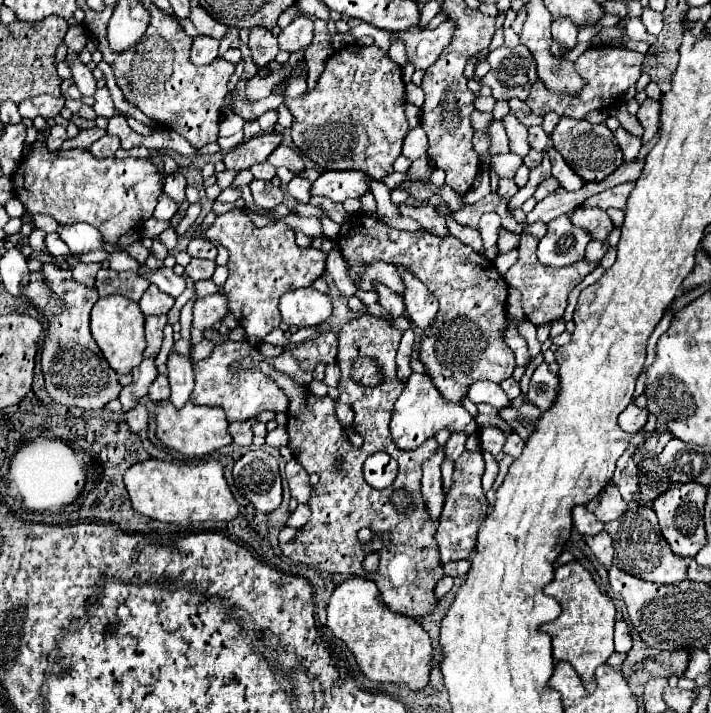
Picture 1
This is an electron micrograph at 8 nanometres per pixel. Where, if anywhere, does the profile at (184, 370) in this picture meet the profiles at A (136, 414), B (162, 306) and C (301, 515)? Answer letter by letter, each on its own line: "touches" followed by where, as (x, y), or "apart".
A: apart
B: apart
C: apart

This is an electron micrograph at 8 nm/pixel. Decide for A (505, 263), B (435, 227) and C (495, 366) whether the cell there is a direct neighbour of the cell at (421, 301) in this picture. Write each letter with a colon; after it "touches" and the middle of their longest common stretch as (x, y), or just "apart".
A: apart
B: apart
C: touches (426, 287)

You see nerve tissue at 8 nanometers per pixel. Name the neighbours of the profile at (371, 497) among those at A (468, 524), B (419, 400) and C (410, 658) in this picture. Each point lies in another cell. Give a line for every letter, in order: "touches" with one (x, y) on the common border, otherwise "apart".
A: touches (437, 543)
B: touches (391, 433)
C: touches (382, 598)

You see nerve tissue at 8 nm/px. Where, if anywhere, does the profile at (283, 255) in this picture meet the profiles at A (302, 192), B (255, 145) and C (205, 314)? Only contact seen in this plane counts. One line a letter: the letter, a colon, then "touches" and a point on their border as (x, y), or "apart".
A: apart
B: apart
C: touches (226, 301)

